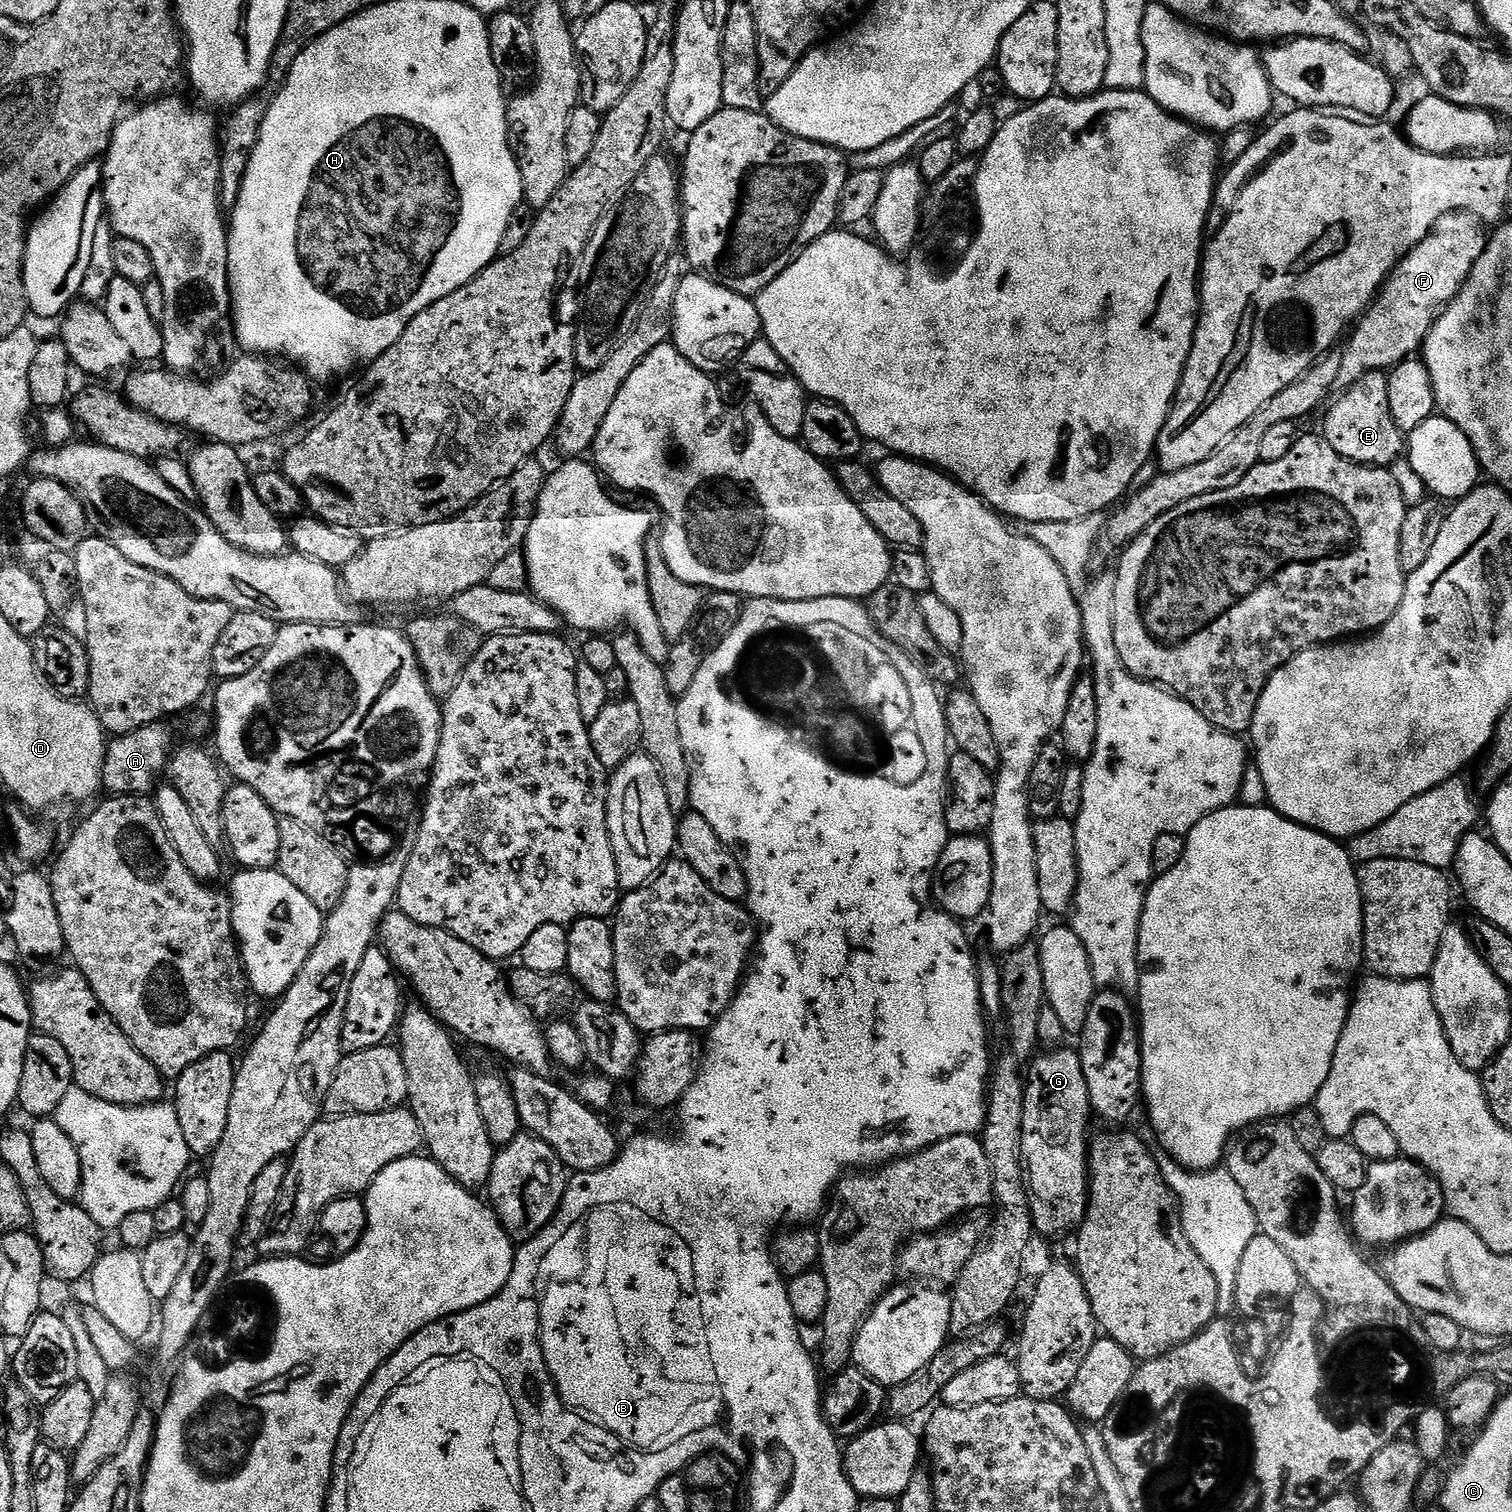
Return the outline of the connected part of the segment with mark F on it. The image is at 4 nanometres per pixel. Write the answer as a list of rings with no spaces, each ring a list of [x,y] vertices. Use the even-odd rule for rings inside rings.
[[[1468,210],[1446,214],[1438,218],[1428,236],[1401,256],[1368,311],[1351,329],[1348,345],[1343,345],[1337,389],[1349,388],[1366,372],[1391,370],[1423,349],[1424,339],[1437,316],[1460,293],[1460,288],[1470,278],[1470,270],[1474,270],[1474,262],[1478,262],[1488,245],[1483,222],[1479,215]]]

